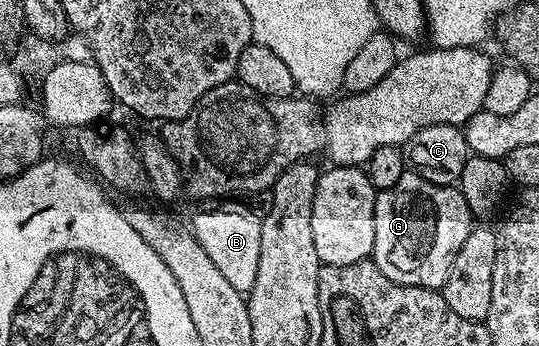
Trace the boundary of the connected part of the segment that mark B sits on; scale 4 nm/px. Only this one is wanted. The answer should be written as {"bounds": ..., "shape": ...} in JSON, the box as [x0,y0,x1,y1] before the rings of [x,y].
{"bounds":[192,209,262,296],"shape":[[[253,209],[206,210],[194,218],[192,233],[208,252],[212,264],[220,268],[224,280],[232,284],[244,296],[249,295],[252,284],[256,284],[256,268],[260,264],[260,228],[262,219],[257,218]]]}

